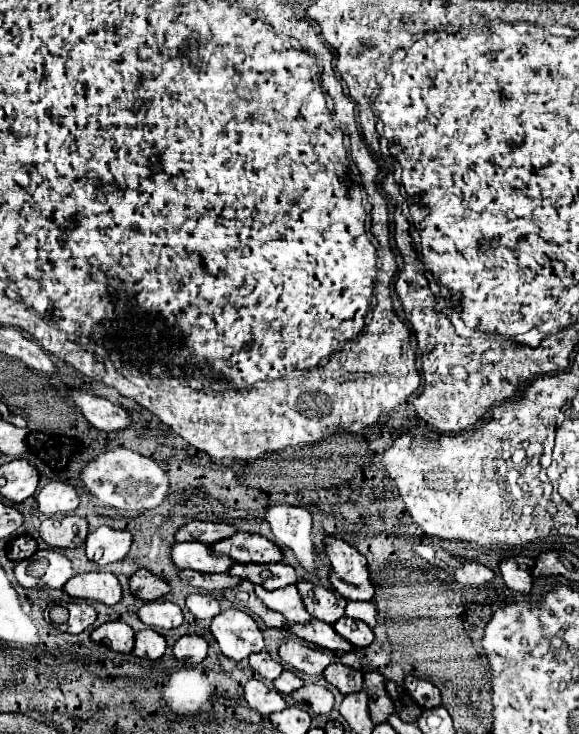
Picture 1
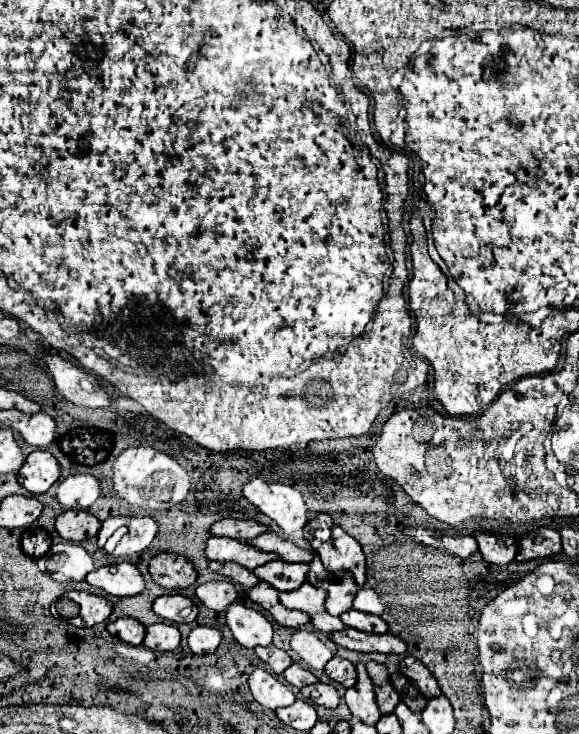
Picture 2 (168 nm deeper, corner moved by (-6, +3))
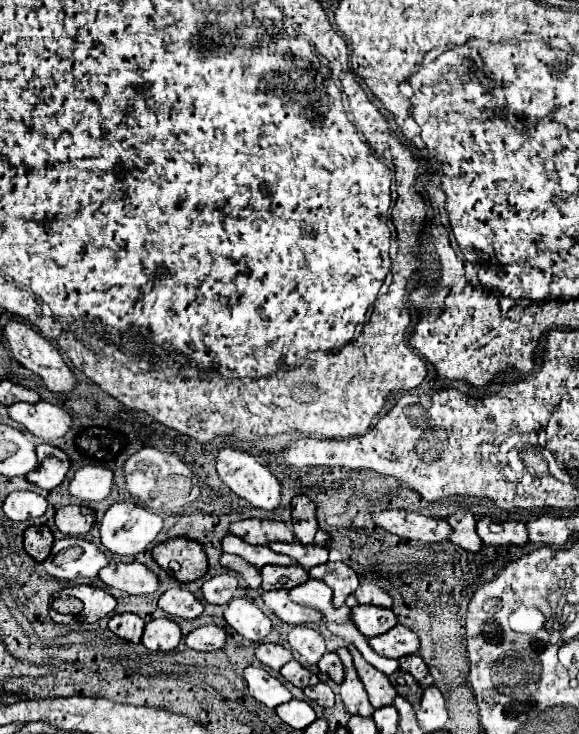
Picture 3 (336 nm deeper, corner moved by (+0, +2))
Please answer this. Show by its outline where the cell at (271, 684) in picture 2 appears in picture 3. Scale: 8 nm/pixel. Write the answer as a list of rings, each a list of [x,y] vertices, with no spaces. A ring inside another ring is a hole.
[[[247,666],[243,674],[245,674],[251,696],[269,708],[277,708],[279,704],[285,704],[293,698],[291,692],[285,688],[285,684],[279,678],[275,678],[271,672],[267,672],[265,668]]]

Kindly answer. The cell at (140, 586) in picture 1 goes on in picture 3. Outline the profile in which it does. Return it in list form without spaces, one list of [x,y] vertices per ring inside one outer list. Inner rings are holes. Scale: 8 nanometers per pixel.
[[[173,538],[161,542],[153,548],[153,560],[171,576],[181,582],[193,582],[207,574],[209,564],[205,560],[205,550],[197,540]]]

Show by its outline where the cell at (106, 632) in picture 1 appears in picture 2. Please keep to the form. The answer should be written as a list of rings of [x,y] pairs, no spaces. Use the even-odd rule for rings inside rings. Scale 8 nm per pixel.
[[[123,617],[123,619],[117,619],[117,621],[109,623],[107,631],[113,637],[117,637],[117,639],[129,643],[129,645],[141,645],[143,637],[145,637],[145,627],[139,621],[129,619],[129,617]]]

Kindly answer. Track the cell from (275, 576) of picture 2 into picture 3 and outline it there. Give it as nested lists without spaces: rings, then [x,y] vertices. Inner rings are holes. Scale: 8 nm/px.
[[[263,566],[261,576],[263,590],[291,590],[309,580],[307,570],[303,570],[301,566]]]

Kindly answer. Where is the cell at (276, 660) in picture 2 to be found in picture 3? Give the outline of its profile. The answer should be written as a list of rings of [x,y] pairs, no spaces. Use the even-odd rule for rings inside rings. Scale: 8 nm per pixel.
[[[259,644],[255,648],[255,658],[271,670],[281,670],[293,658],[293,654],[279,644]]]

